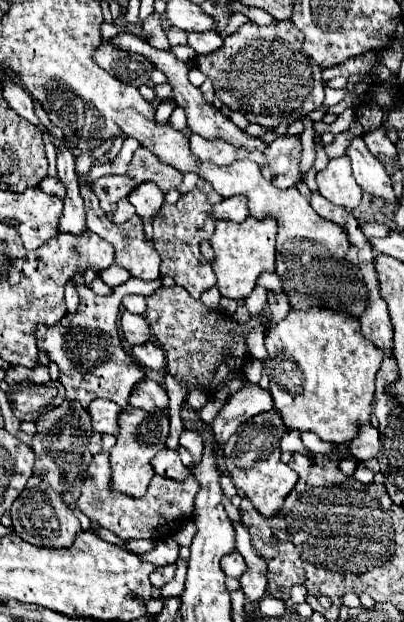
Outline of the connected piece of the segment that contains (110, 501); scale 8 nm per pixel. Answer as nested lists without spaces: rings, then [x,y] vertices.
[[[101,451],[89,463],[87,479],[81,485],[81,497],[77,499],[77,507],[89,519],[97,519],[99,525],[113,531],[123,541],[131,541],[131,539],[159,541],[159,539],[171,537],[191,517],[193,501],[195,501],[195,495],[199,491],[199,483],[193,475],[187,481],[173,481],[173,479],[165,479],[161,475],[155,475],[153,483],[147,487],[145,497],[131,499],[127,495],[111,491],[109,481],[111,481],[109,453]]]

